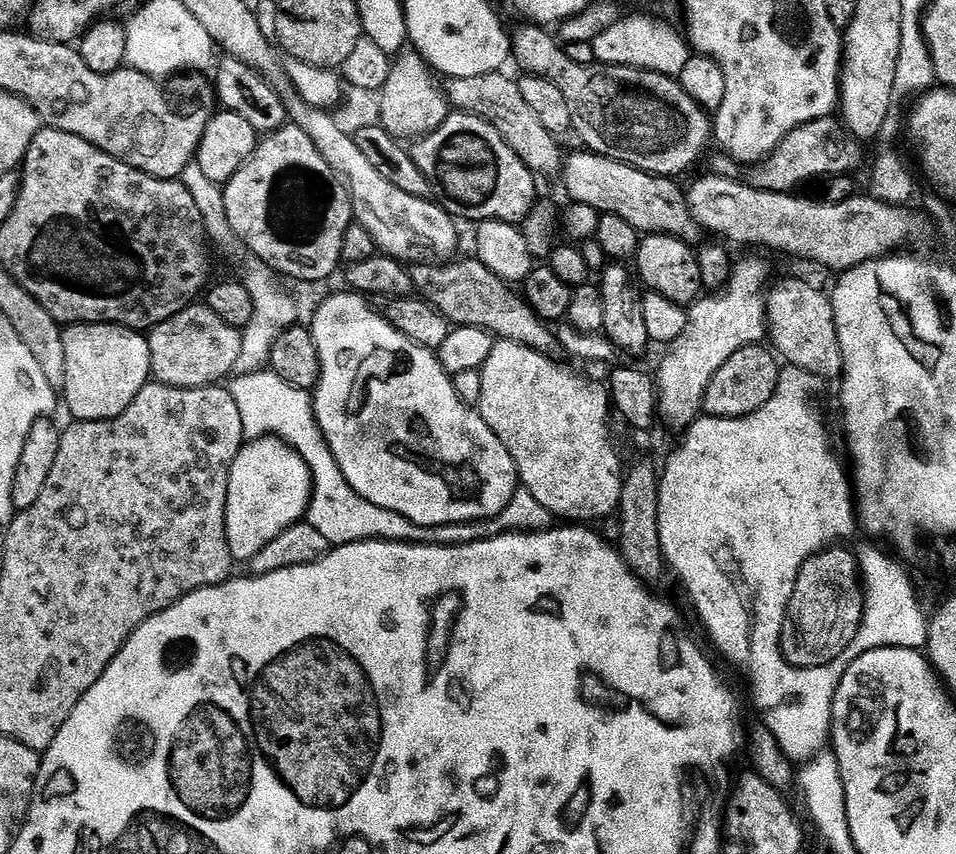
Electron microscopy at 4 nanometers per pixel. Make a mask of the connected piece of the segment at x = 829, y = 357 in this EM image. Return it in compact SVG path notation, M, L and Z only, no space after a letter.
M780 280L777 284L775 281L770 296L770 340L788 364L797 364L820 378L843 377L844 355L835 324L835 308L827 291L824 293L804 280Z

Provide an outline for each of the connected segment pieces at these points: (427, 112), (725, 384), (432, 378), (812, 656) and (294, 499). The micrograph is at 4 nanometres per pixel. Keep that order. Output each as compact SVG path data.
M408 50L395 57L390 78L386 78L381 89L380 124L397 140L412 142L429 136L434 130L438 130L438 126L442 126L442 122L446 122L450 115L450 105L445 89L435 78L437 79L432 65L419 52Z
M767 343L746 345L733 354L730 362L726 362L726 366L718 370L718 374L714 374L706 390L703 411L709 416L721 416L731 420L754 414L759 408L766 406L766 402L770 402L770 398L776 393L781 367L777 353Z
M355 290L345 291L336 292L321 302L316 317L310 321L310 327L312 337L319 346L321 361L320 380L314 389L316 417L335 458L340 463L347 482L364 499L371 501L379 508L386 508L391 512L402 514L409 522L421 529L441 528L444 524L466 524L474 520L488 520L502 510L506 510L510 498L514 498L518 487L516 460L512 456L512 452L498 438L496 431L486 423L479 411L461 398L460 391L456 388L455 379L440 364L439 355L433 349L402 334L388 320L388 317L377 309L376 313L368 305L370 300L367 295Z
M829 546L817 556L812 556L802 566L796 579L794 594L790 598L788 620L784 623L784 657L796 668L822 666L838 658L850 646L854 634L864 617L864 588L860 576L860 565L855 551L847 552L844 546Z
M267 435L249 439L241 448L230 466L228 479L228 497L226 498L226 538L230 546L233 561L247 562L266 546L266 542L278 538L282 530L301 523L312 500L313 474L303 457L278 435Z

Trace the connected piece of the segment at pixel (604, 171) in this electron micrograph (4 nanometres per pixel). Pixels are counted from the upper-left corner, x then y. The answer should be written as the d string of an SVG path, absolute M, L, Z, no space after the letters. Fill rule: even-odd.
M591 150L584 151L574 153L569 160L567 157L562 164L564 188L568 191L569 201L585 203L596 208L601 214L626 218L626 222L630 222L630 226L634 226L642 234L669 234L689 242L695 241L695 236L701 234L702 228L688 208L685 189L680 189L675 179L645 172L643 168L624 164L621 160L612 160L609 156L599 156Z

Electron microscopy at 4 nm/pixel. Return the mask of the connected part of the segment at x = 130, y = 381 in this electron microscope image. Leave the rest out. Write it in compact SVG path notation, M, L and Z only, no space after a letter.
M69 324L63 333L66 354L63 403L64 400L68 403L77 421L118 418L150 383L152 358L147 335L118 324Z

